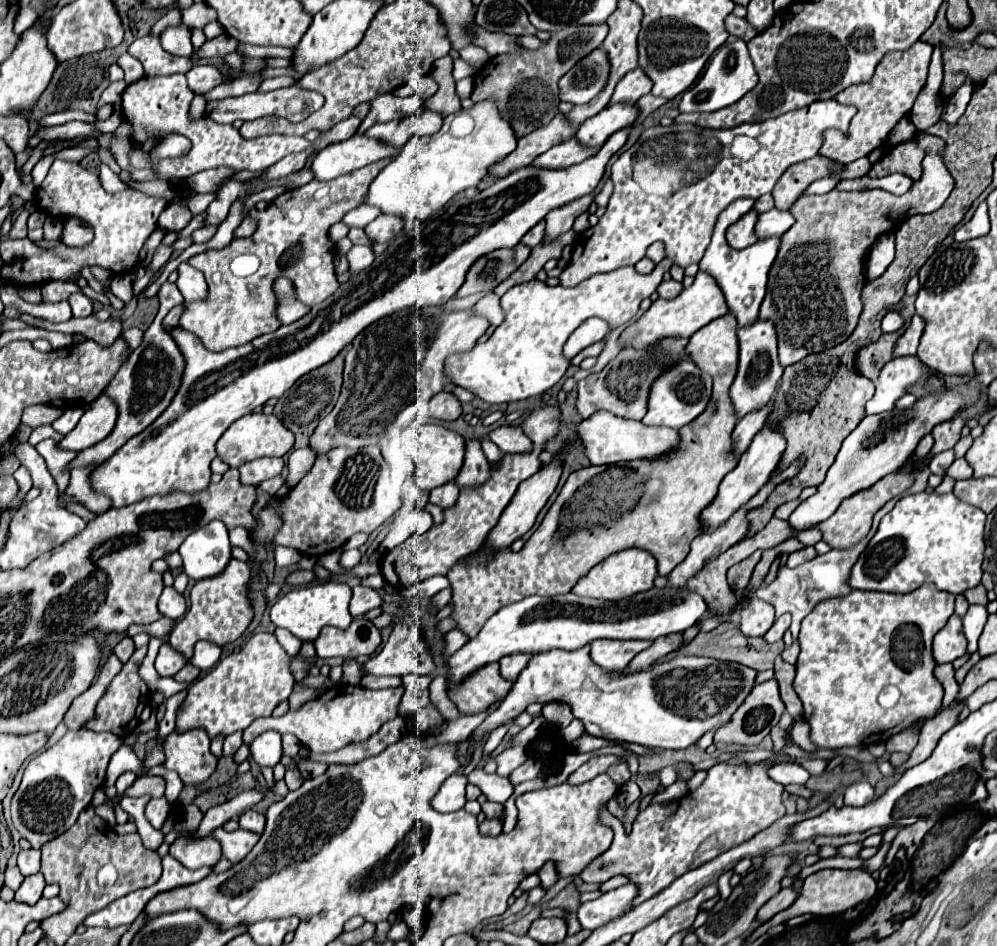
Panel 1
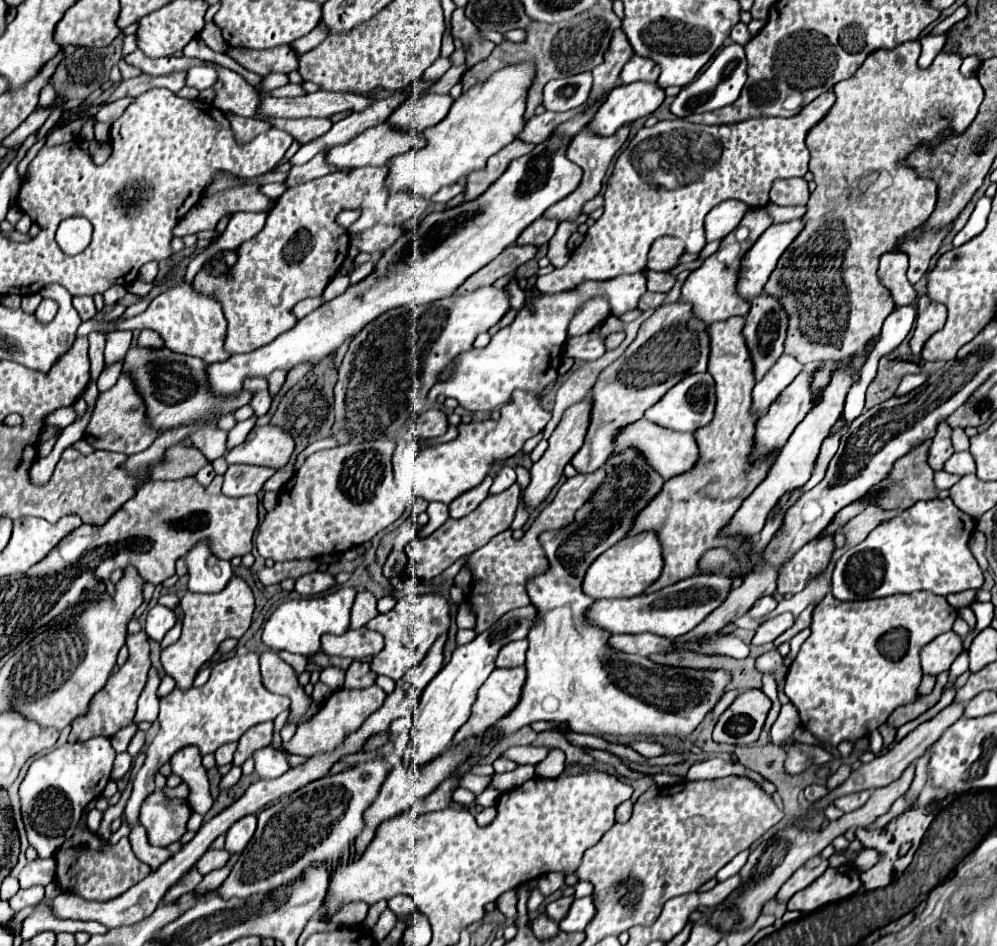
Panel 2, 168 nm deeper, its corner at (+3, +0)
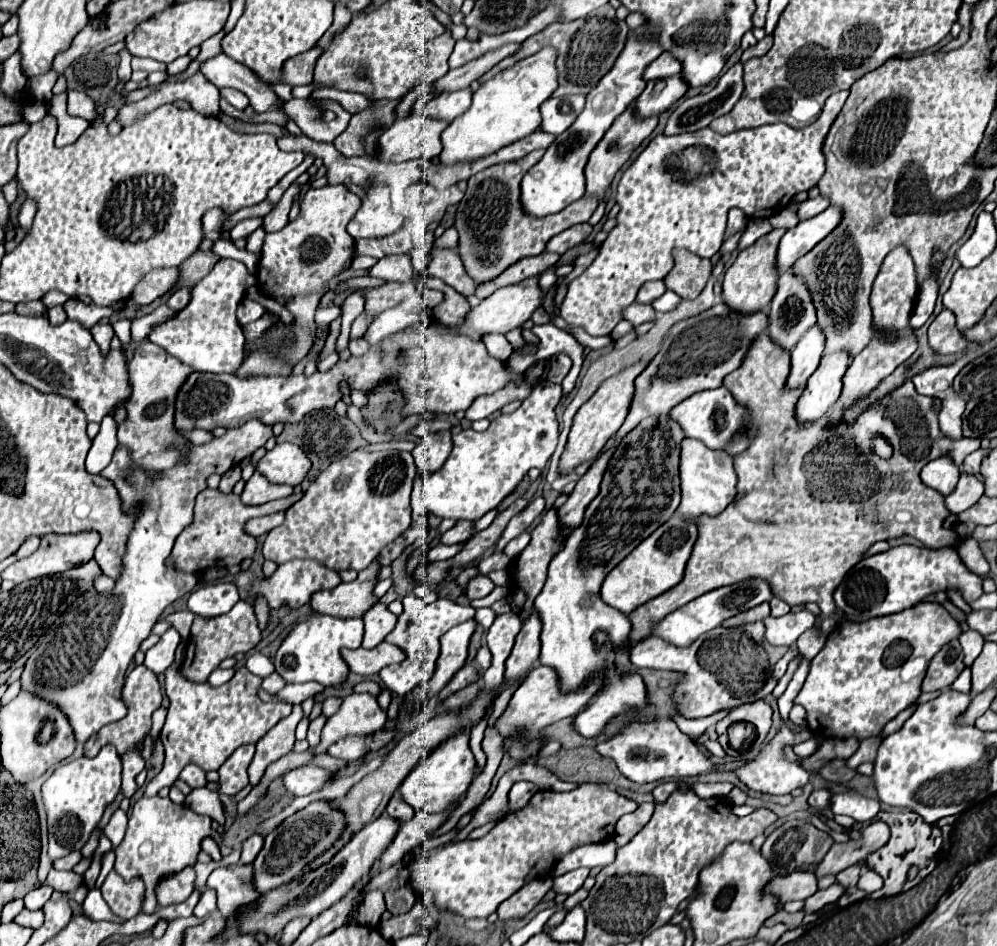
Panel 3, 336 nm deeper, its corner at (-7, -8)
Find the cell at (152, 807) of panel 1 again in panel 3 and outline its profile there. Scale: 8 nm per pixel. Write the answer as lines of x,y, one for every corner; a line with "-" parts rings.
140,798
134,804
128,830
120,846
116,846
116,864
114,870
124,876
126,880
134,876
142,876
146,882
146,900
142,904
142,912
152,914
156,910
156,896
154,896
154,884
158,878
168,876
170,872
178,872
186,866
192,866
196,862
196,854
200,852
200,840
204,836
212,837
217,842
221,855
231,853
231,849
225,846
217,831
210,828
212,818
192,812
184,804
174,804
170,798

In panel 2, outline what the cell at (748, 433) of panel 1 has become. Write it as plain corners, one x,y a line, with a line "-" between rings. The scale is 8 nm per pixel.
782,354
780,360
774,364
774,368
770,368
766,376
760,382
756,382
752,392
752,398
754,398
752,410
766,412
770,404
780,396
780,392
800,374
800,370
802,370
802,364
794,356

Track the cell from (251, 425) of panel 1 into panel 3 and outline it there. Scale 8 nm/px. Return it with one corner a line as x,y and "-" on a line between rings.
282,442
268,450
264,458
258,460
256,470
262,472
274,484
296,486
308,474
310,460
296,444

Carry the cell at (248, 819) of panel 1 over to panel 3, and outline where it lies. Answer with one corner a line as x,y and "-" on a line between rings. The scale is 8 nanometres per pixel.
252,834
250,838
246,838
246,840
242,842
242,858
240,858
240,862
242,862
242,864
254,862
254,858
256,858
258,852
260,852
260,848
262,848
262,836
260,836
260,834

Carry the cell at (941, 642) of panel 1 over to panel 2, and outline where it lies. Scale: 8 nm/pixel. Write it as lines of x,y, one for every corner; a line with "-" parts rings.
944,632
922,648
922,672
938,676
940,672
950,670
956,656
962,652
962,638
958,634

